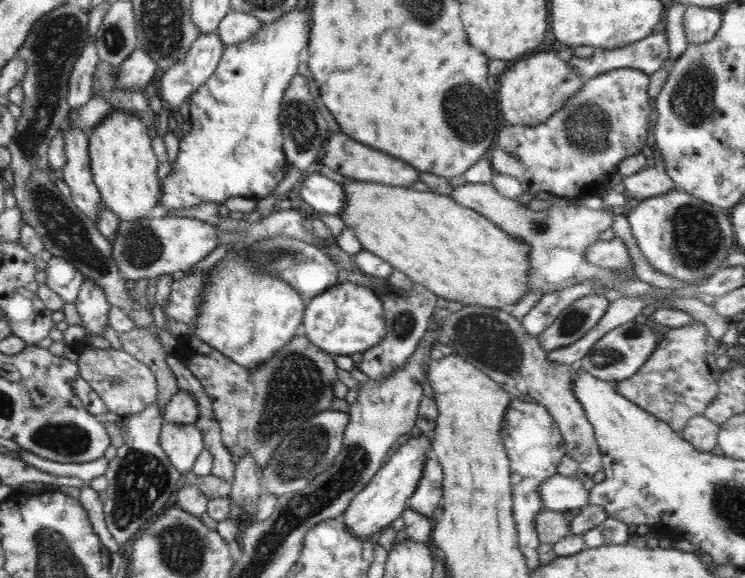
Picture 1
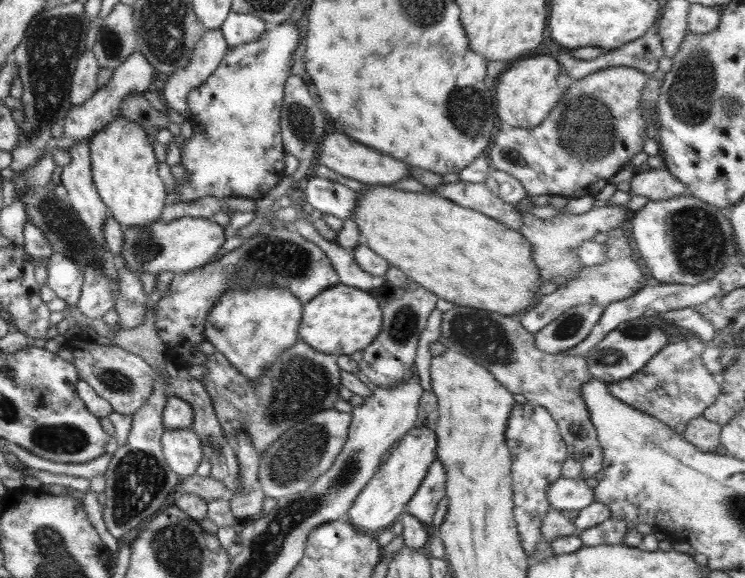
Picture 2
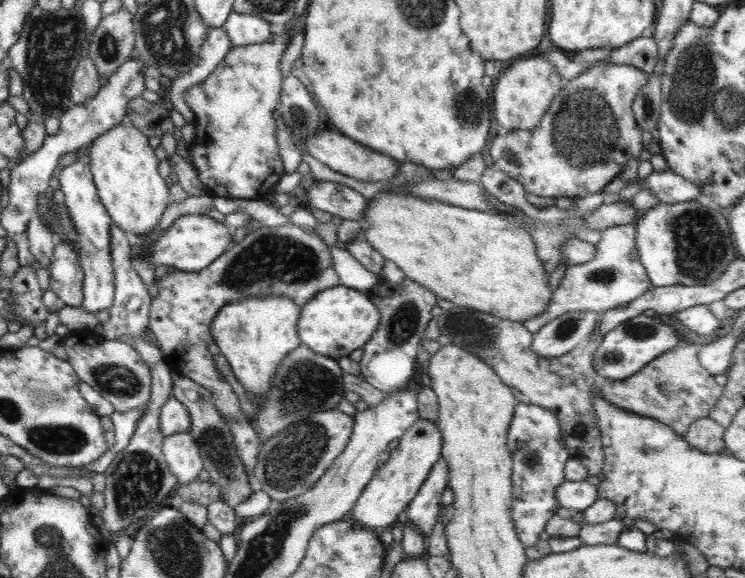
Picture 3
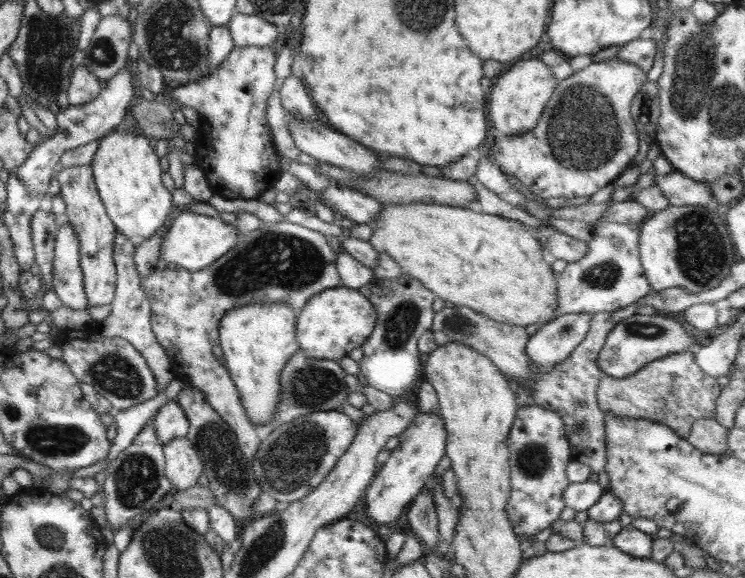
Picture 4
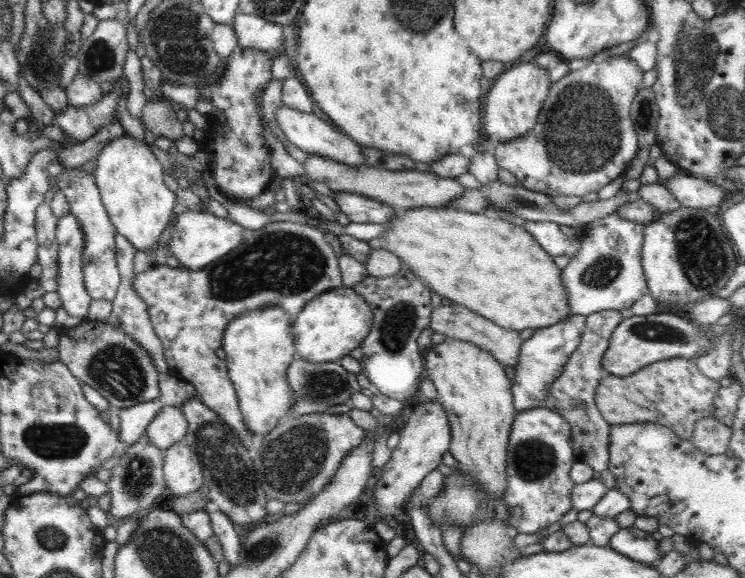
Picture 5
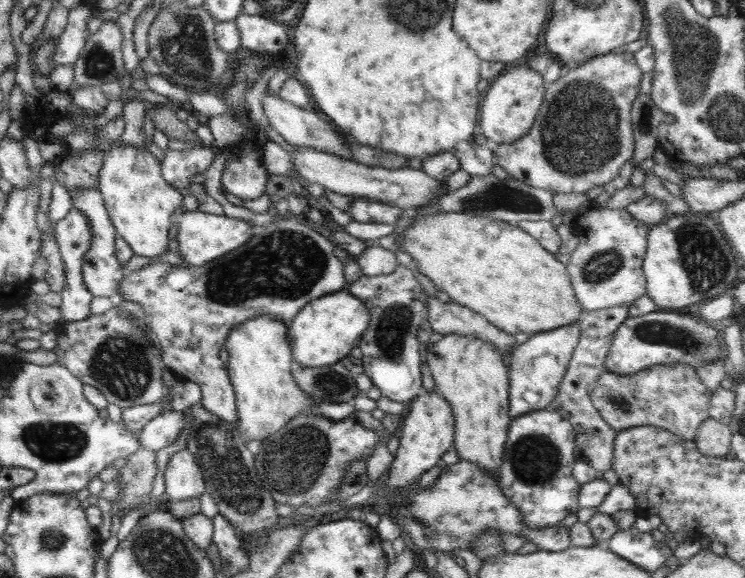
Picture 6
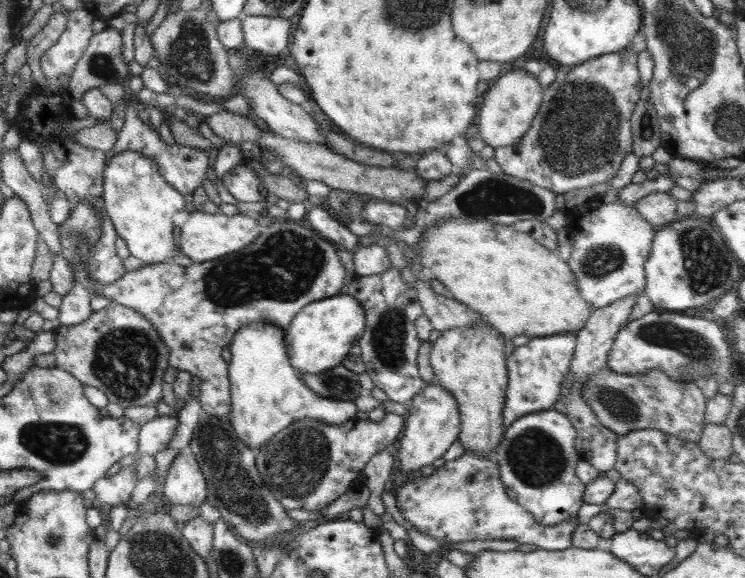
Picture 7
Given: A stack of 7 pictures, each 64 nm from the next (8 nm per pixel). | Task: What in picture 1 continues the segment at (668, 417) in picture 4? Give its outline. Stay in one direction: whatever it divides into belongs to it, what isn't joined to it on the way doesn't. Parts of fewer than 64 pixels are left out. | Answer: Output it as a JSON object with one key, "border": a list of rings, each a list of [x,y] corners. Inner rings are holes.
{"border":[[[700,321],[671,327],[660,336],[655,349],[640,370],[631,378],[614,383],[614,389],[628,402],[656,416],[680,434],[688,420],[704,415],[719,392],[717,381],[712,378],[712,371],[706,362],[705,338],[708,335],[707,325]]]}

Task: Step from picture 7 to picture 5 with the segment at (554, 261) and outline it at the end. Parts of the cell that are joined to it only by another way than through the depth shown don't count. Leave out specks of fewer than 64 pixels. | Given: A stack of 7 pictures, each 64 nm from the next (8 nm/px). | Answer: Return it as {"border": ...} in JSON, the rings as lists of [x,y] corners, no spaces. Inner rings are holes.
{"border":[[[414,207],[396,210],[393,220],[384,224],[386,231],[367,243],[374,248],[393,252],[438,296],[449,298],[489,318],[502,328],[536,330],[560,322],[570,314],[568,293],[560,269],[550,256],[524,228],[498,216],[472,214],[448,207]]]}

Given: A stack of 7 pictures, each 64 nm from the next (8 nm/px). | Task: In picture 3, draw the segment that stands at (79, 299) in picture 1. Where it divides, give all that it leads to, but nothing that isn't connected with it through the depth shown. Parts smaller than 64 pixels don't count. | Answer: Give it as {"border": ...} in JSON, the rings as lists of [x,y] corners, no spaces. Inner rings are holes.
{"border":[[[84,149],[77,150],[79,156],[72,164],[66,166],[57,176],[60,180],[60,191],[65,194],[65,207],[72,219],[80,248],[80,266],[83,272],[82,308],[90,314],[96,314],[113,305],[115,297],[115,274],[110,254],[110,229],[113,223],[106,207],[100,202],[93,175],[90,171],[89,155]]]}

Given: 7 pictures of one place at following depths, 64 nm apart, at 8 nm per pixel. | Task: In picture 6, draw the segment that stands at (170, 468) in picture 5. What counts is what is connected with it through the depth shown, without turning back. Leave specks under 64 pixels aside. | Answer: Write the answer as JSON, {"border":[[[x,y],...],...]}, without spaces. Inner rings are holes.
{"border":[[[187,449],[178,450],[170,456],[164,480],[164,500],[168,503],[199,498],[205,491],[202,469]]]}

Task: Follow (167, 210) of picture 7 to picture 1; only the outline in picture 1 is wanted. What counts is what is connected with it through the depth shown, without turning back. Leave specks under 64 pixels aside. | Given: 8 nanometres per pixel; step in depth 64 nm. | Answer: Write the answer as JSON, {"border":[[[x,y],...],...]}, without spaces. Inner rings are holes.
{"border":[[[115,109],[107,114],[89,135],[89,157],[93,182],[101,200],[120,220],[137,221],[144,213],[159,204],[161,182],[158,180],[158,161],[148,135],[149,128],[133,114]]]}

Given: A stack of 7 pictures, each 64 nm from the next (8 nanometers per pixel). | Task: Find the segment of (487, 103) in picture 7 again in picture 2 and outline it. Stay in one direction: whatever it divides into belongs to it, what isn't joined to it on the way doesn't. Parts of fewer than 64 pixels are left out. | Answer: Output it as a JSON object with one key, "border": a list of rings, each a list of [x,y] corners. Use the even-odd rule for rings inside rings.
{"border":[[[542,54],[542,56],[518,60],[516,64],[510,66],[510,70],[506,70],[498,78],[495,104],[498,118],[503,126],[520,128],[521,130],[532,129],[551,113],[573,81],[557,63],[554,56]]]}

